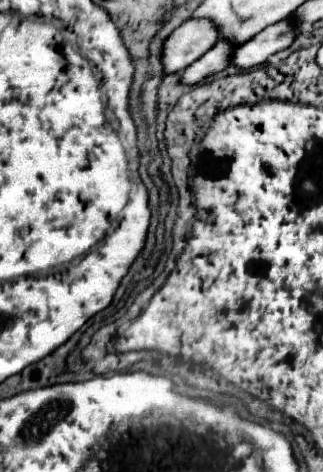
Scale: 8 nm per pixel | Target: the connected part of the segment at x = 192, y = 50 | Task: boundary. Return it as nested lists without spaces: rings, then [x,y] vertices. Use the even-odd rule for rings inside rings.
[[[186,20],[176,28],[162,46],[164,74],[184,72],[192,62],[204,56],[216,44],[216,28],[206,20]]]

